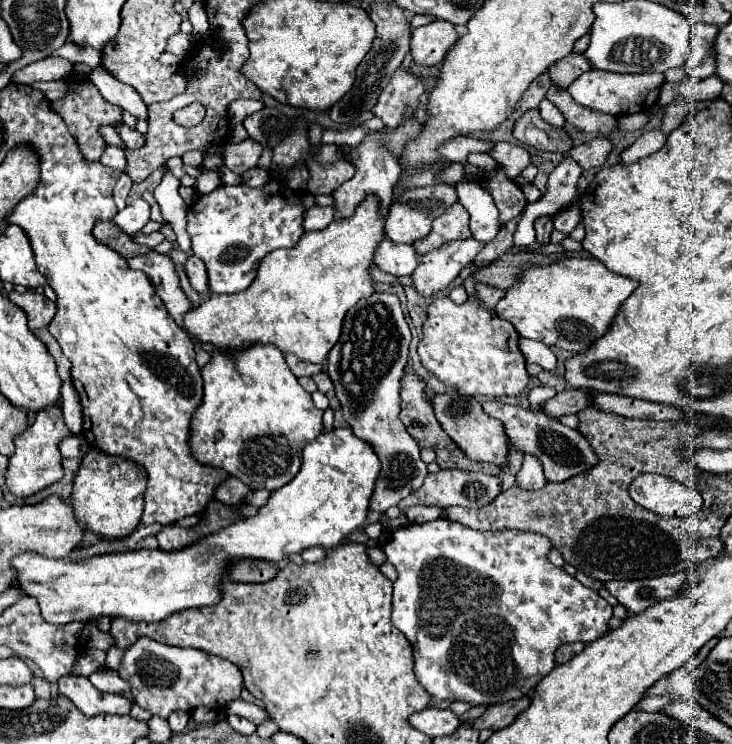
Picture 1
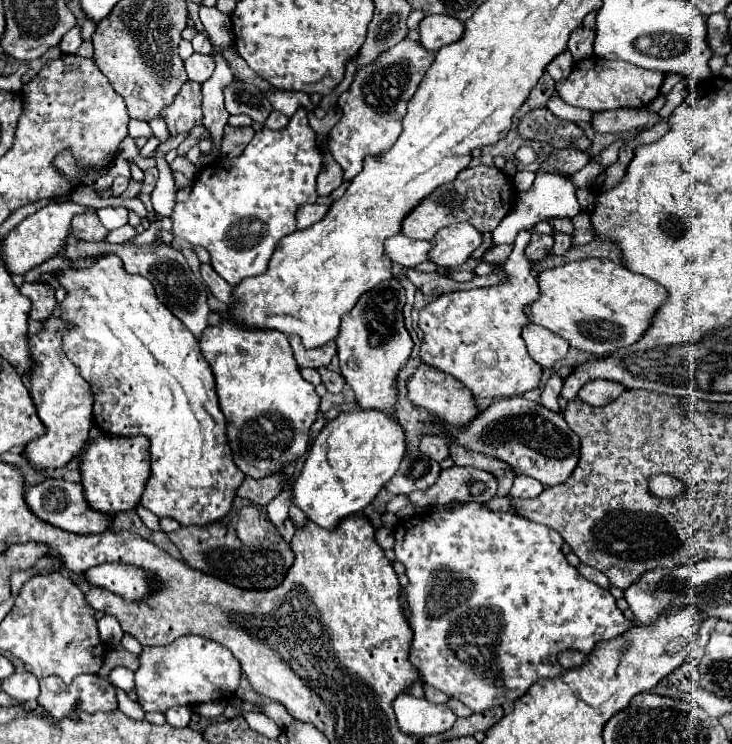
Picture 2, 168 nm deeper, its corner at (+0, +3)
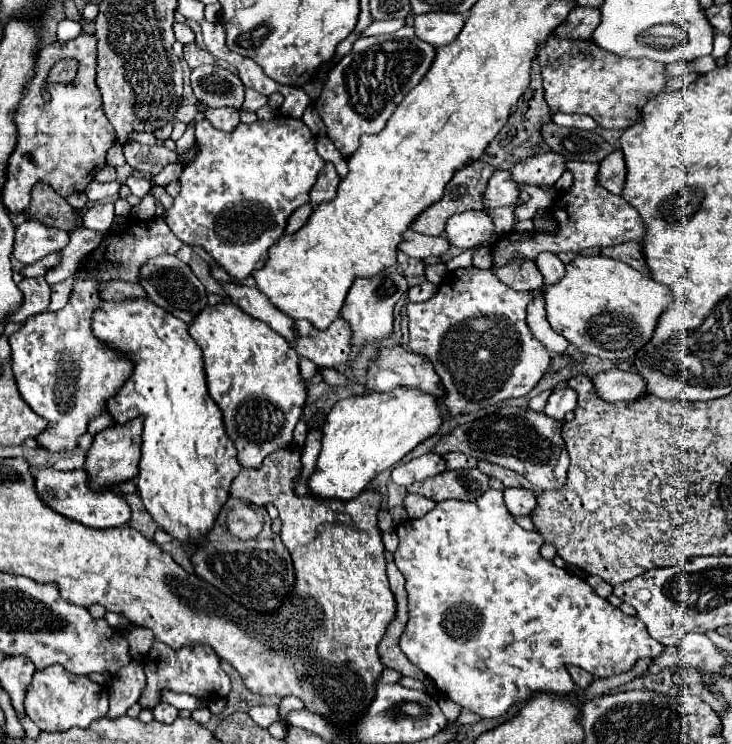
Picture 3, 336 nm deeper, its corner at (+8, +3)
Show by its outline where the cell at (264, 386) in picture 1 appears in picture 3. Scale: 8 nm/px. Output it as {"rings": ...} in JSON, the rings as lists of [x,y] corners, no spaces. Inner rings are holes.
{"rings":[[[219,303],[215,307],[205,307],[199,317],[191,323],[189,335],[203,351],[205,375],[209,385],[209,395],[223,411],[223,421],[229,439],[237,447],[237,461],[241,467],[261,467],[263,459],[273,451],[287,449],[293,439],[293,429],[301,419],[303,405],[307,399],[307,385],[299,375],[299,357],[289,347],[289,343],[275,333],[263,321],[243,313],[233,303]]]}

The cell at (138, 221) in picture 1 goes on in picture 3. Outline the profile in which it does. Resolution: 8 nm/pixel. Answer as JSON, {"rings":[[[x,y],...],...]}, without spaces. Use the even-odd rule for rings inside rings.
{"rings":[[[95,203],[91,207],[85,209],[83,213],[83,225],[87,229],[95,229],[95,231],[107,231],[113,223],[113,203]]]}

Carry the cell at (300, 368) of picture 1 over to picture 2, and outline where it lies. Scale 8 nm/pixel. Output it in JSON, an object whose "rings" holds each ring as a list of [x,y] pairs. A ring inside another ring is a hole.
{"rings":[[[289,337],[289,343],[295,351],[295,359],[297,359],[297,365],[299,367],[313,367],[313,369],[319,369],[319,367],[325,367],[331,363],[331,359],[335,357],[337,353],[337,345],[335,341],[329,341],[327,345],[323,347],[317,347],[317,349],[307,349],[303,343],[301,343],[301,337]]]}

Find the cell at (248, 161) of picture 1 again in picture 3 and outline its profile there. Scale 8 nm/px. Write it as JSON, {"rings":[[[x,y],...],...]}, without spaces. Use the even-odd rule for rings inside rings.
{"rings":[[[223,107],[223,109],[207,109],[205,117],[215,129],[227,131],[227,133],[233,131],[237,127],[237,123],[239,123],[239,111],[237,109],[227,109],[227,107]]]}

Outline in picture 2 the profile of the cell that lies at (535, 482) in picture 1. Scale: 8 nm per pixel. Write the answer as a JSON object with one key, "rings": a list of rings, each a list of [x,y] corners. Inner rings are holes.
{"rings":[[[517,475],[515,483],[509,491],[509,497],[519,497],[519,499],[533,499],[543,491],[543,485],[533,479],[533,477],[525,477],[525,475]]]}

